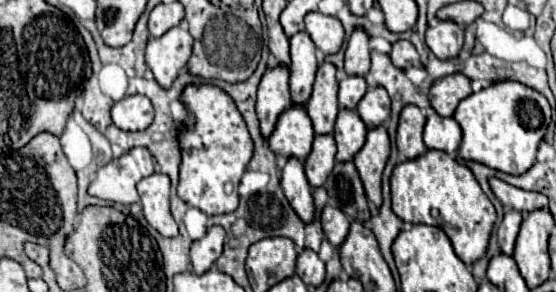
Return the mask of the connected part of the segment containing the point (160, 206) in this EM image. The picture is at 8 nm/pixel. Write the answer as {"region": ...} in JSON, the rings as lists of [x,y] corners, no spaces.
{"region":[[[153,173],[137,183],[143,215],[151,227],[165,237],[177,235],[177,223],[170,211],[171,181],[163,173]]]}

